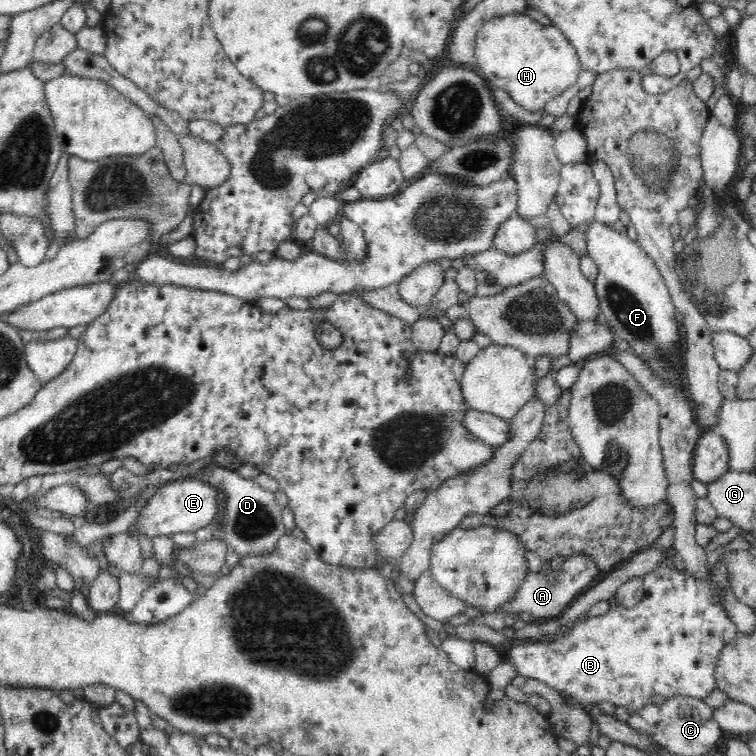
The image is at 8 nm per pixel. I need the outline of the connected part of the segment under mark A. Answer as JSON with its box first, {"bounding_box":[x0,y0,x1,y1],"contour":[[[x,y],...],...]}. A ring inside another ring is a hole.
{"bounding_box":[506,553,604,623],"contour":[[[572,553],[567,557],[556,555],[543,561],[539,572],[526,573],[524,582],[516,591],[515,597],[506,604],[507,611],[528,614],[532,618],[532,623],[542,623],[560,617],[572,600],[590,588],[604,574],[599,570],[594,559],[584,553]]]}

